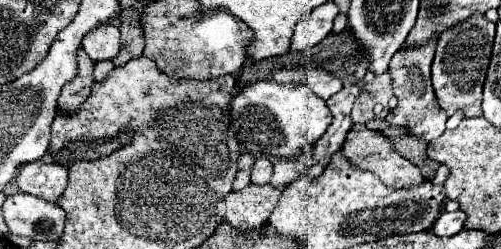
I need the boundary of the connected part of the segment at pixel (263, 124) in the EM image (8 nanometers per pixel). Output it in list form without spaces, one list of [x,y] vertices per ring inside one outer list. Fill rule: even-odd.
[[[255,82],[245,86],[231,102],[231,128],[243,152],[253,156],[295,158],[305,144],[315,144],[333,122],[331,110],[305,84]]]

